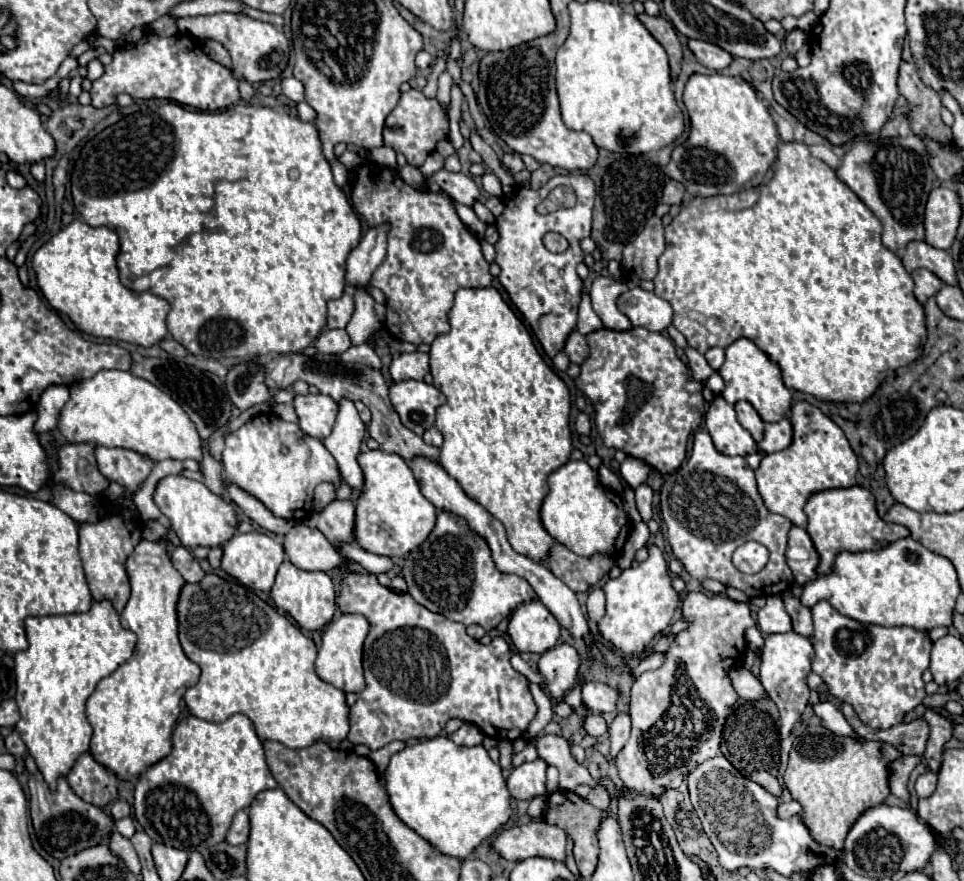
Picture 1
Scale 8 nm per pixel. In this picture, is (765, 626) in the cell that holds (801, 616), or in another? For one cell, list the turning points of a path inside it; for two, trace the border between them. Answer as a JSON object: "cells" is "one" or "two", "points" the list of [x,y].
{"cells":"two","points":[[782,595],[783,602],[785,603],[785,608],[787,609],[789,616],[791,616],[793,631]]}

